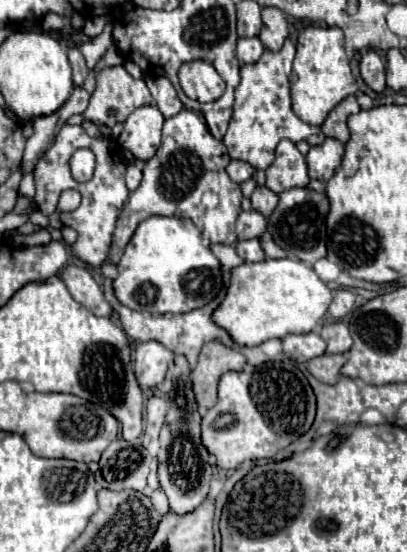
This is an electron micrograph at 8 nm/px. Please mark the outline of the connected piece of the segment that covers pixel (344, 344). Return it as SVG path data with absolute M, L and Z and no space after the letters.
M336 321L336 323L326 323L320 331L322 339L326 341L326 351L328 353L348 353L352 347L352 337L346 327L346 323Z

